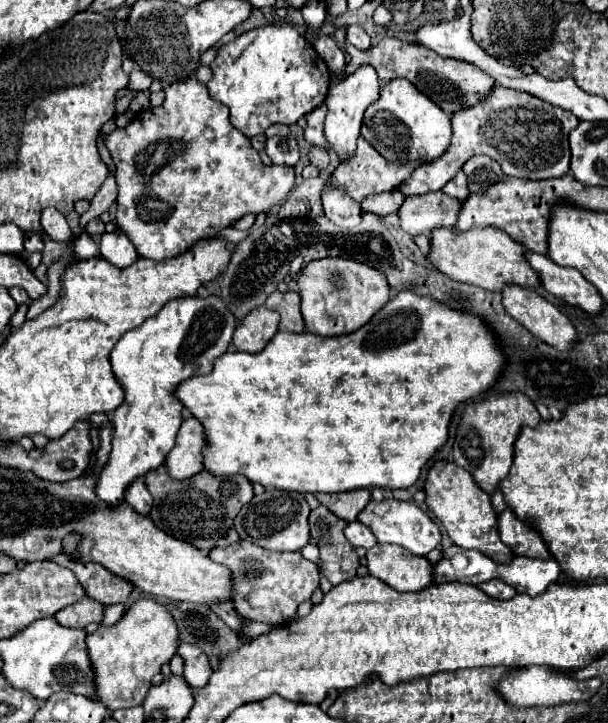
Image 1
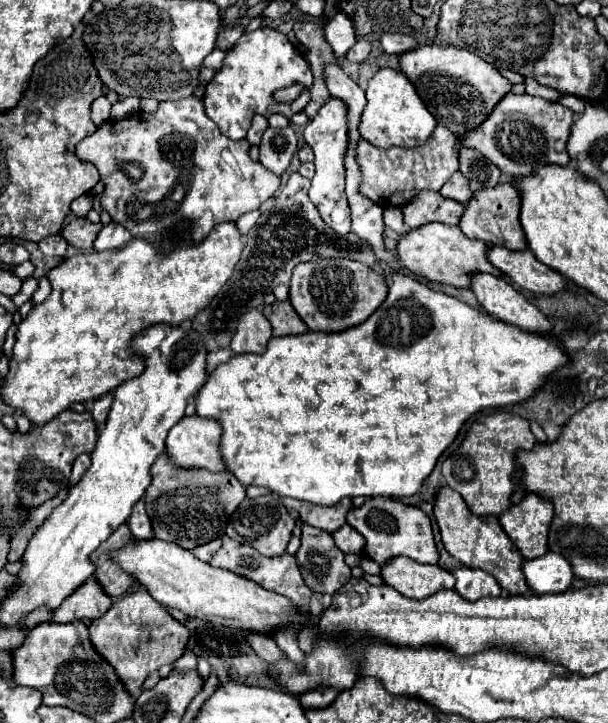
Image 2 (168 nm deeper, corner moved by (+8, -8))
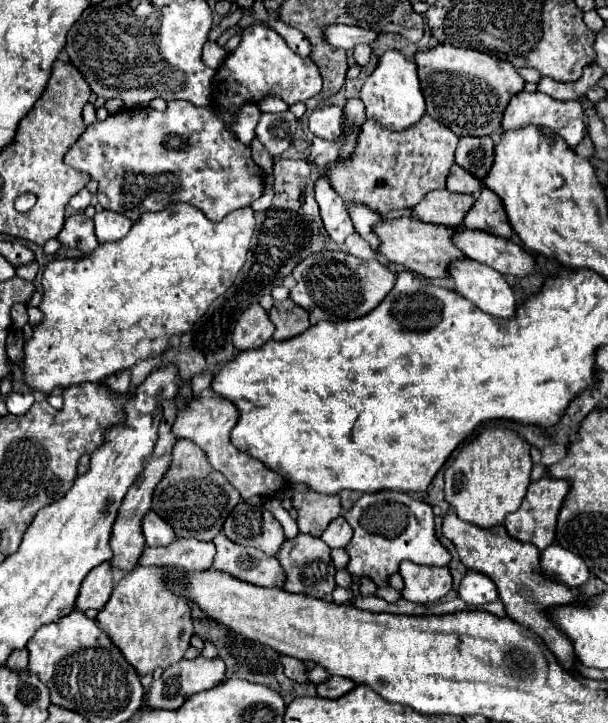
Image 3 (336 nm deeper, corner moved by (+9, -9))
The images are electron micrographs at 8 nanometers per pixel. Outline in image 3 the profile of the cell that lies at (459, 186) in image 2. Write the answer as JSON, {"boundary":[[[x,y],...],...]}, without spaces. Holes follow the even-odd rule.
{"boundary":[[[454,164],[454,166],[450,168],[450,176],[448,176],[446,188],[448,188],[450,192],[460,192],[460,194],[472,194],[472,196],[476,196],[476,194],[480,192],[482,184],[480,184],[480,180],[474,178],[468,170],[464,170],[464,168],[460,168],[458,164]]]}

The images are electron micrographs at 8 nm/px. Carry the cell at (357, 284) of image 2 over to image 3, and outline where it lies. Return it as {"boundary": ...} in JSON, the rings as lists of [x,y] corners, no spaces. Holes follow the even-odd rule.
{"boundary":[[[338,250],[310,254],[294,268],[292,276],[296,278],[296,286],[290,290],[290,298],[308,310],[312,324],[320,320],[338,322],[348,318],[360,318],[374,310],[396,282],[394,272],[382,262],[360,260],[348,252]]]}

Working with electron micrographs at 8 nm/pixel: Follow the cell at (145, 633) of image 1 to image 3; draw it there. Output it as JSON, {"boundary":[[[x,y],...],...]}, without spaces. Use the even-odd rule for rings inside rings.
{"boundary":[[[136,566],[130,574],[126,574],[120,580],[120,584],[114,586],[110,600],[96,616],[98,626],[114,640],[114,644],[118,644],[118,648],[122,650],[126,660],[130,660],[130,664],[134,664],[134,668],[138,668],[140,676],[150,674],[156,668],[166,670],[170,664],[176,664],[178,660],[182,660],[184,652],[190,646],[190,636],[194,634],[190,600],[174,594],[166,584],[166,580],[182,580],[182,578],[184,578],[184,570],[176,568],[176,566]]]}

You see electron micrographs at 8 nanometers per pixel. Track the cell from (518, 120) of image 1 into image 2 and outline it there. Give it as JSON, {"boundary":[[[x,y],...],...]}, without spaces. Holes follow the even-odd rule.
{"boundary":[[[507,93],[491,111],[491,115],[475,129],[459,137],[459,149],[477,149],[483,157],[493,161],[493,165],[505,173],[509,179],[521,179],[533,175],[543,165],[569,165],[569,155],[565,149],[567,135],[573,123],[571,111],[559,107],[555,101],[545,101],[531,95]]]}

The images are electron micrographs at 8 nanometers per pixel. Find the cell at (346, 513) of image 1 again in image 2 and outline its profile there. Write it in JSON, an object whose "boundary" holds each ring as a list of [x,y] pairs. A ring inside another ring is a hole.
{"boundary":[[[283,497],[283,503],[287,509],[295,509],[299,511],[301,519],[309,525],[315,525],[323,531],[337,531],[341,525],[347,523],[347,513],[353,509],[353,501],[347,497],[347,499],[341,499],[337,505],[331,505],[331,507],[319,507],[319,505],[313,505],[313,503],[307,503],[307,501],[295,501],[295,499],[289,499],[289,497]]]}

